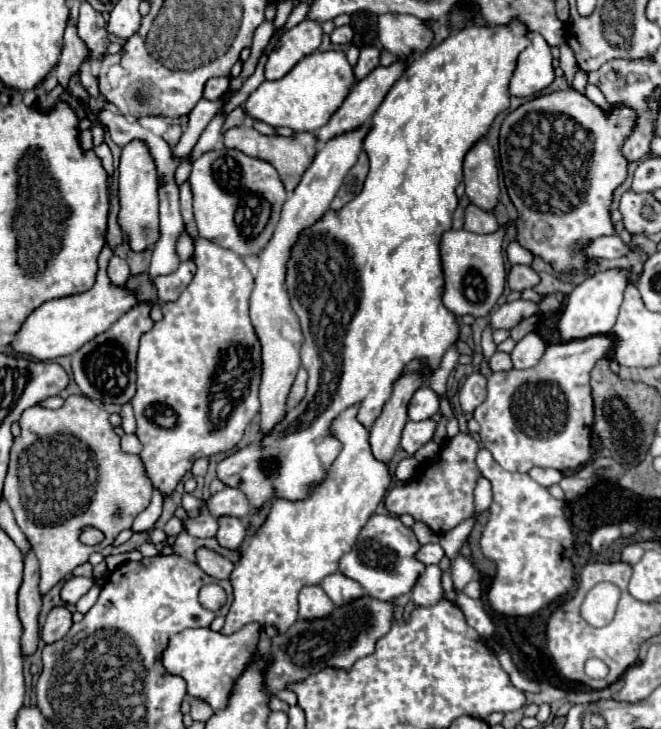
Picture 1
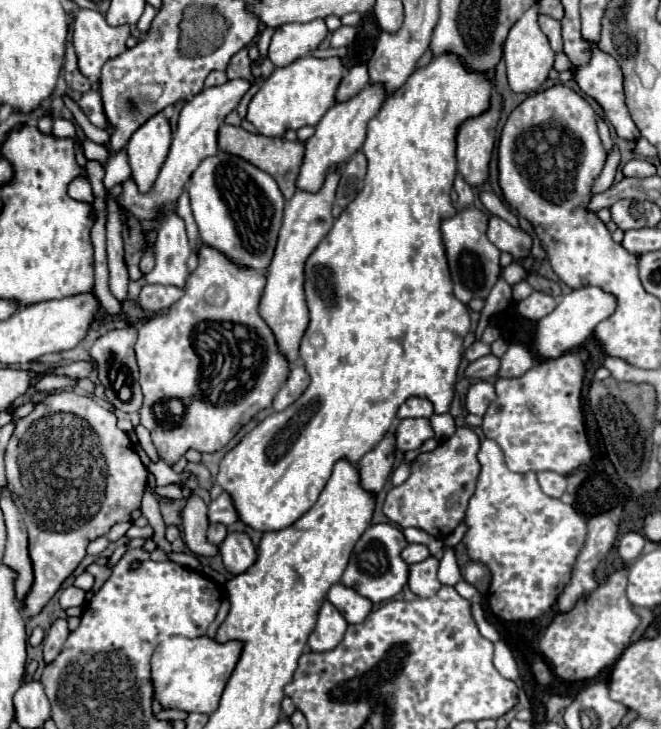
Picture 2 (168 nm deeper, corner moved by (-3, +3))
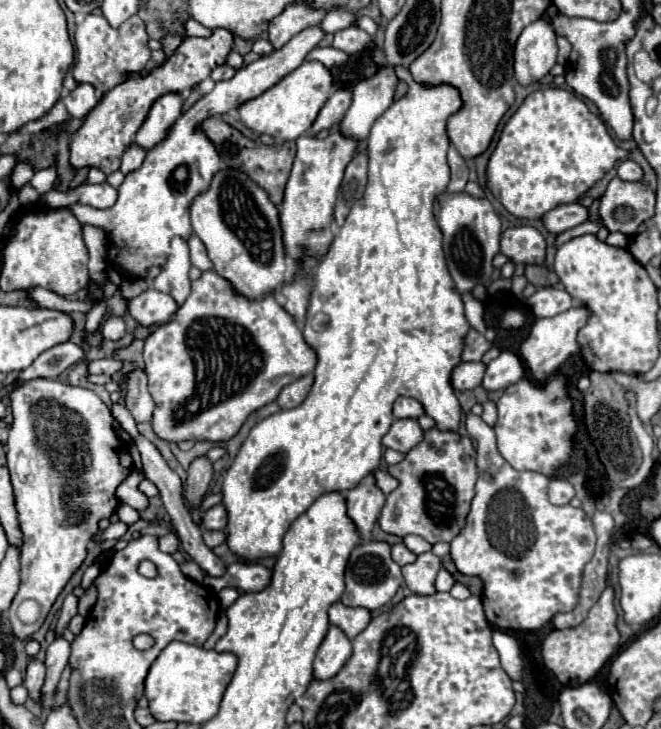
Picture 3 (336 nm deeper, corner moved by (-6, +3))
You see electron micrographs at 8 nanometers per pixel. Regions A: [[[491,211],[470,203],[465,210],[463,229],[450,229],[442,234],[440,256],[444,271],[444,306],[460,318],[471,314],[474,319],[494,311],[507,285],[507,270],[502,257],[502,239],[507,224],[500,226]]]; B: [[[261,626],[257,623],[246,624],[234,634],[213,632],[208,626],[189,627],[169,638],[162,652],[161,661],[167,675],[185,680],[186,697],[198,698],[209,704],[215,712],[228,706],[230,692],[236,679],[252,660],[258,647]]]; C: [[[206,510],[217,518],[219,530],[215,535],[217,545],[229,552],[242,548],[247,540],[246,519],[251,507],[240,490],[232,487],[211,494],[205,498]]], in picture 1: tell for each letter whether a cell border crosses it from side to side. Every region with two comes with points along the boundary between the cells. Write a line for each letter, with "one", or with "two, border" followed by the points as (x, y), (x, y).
A: two, border (499, 225), (497, 230), (492, 233), (475, 233), (468, 229), (463, 229)
B: one
C: two, border (217, 518), (220, 516), (234, 516), (245, 520)

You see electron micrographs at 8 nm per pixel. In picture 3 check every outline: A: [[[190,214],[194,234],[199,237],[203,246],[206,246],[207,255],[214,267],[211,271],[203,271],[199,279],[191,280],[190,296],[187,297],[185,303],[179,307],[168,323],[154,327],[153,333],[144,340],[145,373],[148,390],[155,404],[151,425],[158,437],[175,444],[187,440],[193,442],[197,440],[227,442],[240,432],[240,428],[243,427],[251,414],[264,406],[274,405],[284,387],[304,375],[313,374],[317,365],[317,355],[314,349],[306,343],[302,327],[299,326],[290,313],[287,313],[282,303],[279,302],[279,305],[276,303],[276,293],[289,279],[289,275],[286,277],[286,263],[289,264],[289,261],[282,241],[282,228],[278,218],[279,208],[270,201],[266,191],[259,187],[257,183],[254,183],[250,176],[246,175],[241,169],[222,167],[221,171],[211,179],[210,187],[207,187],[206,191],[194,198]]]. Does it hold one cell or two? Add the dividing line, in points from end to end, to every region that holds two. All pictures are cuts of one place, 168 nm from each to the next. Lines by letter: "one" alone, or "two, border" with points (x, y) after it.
A: two, border (212, 270), (215, 270), (239, 294), (248, 299), (260, 299), (267, 294), (275, 294)

